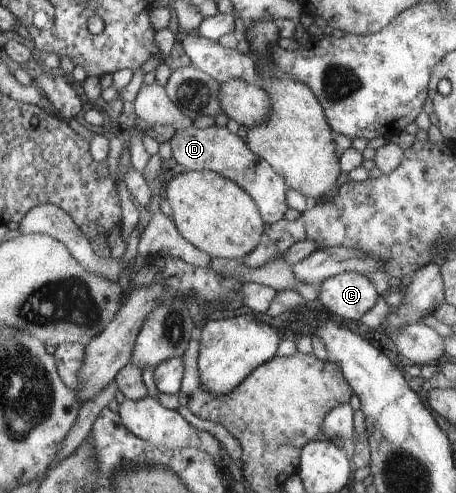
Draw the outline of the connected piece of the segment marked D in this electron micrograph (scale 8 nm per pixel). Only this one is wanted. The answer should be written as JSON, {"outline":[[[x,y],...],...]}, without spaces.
{"outline":[[[194,125],[187,129],[179,129],[170,139],[172,155],[170,159],[161,161],[160,174],[164,185],[177,175],[191,171],[212,171],[239,184],[257,204],[257,211],[263,220],[263,233],[266,233],[266,225],[281,220],[287,211],[285,193],[287,193],[286,179],[274,170],[266,160],[260,160],[255,152],[251,151],[245,139],[232,133],[225,126],[211,126],[208,128],[196,128]]]}

